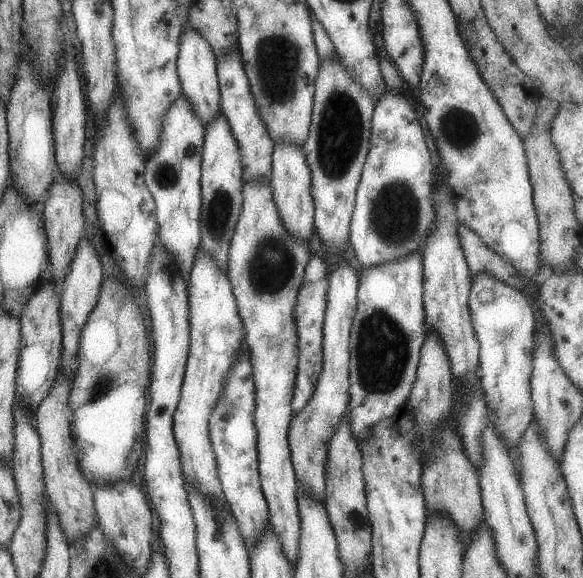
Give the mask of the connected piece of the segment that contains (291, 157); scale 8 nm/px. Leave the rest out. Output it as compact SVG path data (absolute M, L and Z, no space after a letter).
M282 140L273 142L271 154L271 173L268 188L276 204L282 226L298 240L308 242L313 232L314 205L310 196L310 168L301 146L286 144Z

